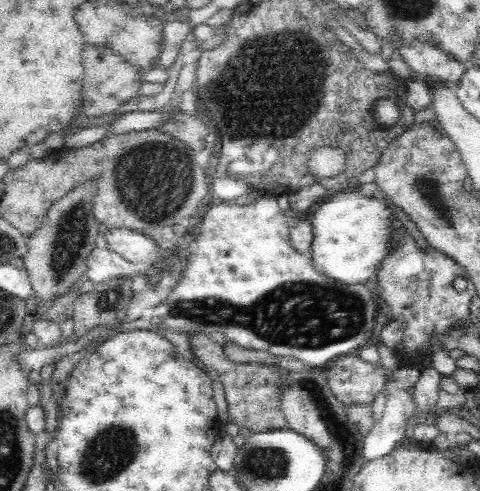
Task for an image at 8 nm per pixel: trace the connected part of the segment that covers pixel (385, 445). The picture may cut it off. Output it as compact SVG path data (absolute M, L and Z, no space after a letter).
M398 367L393 372L392 380L388 381L383 386L383 415L379 421L373 424L370 433L364 437L364 444L362 448L362 459L364 462L374 460L386 456L396 448L396 442L400 442L404 438L406 429L408 428L407 420L415 413L416 405L413 398L408 393L408 388L418 382L421 371L414 368L400 368Z

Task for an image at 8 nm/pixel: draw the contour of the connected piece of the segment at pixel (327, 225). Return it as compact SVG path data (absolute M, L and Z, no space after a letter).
M336 192L330 202L323 199L310 220L313 239L308 253L314 257L316 269L325 276L331 276L336 283L368 284L382 268L382 262L406 236L400 236L404 226L396 222L392 210L386 204L356 192Z

